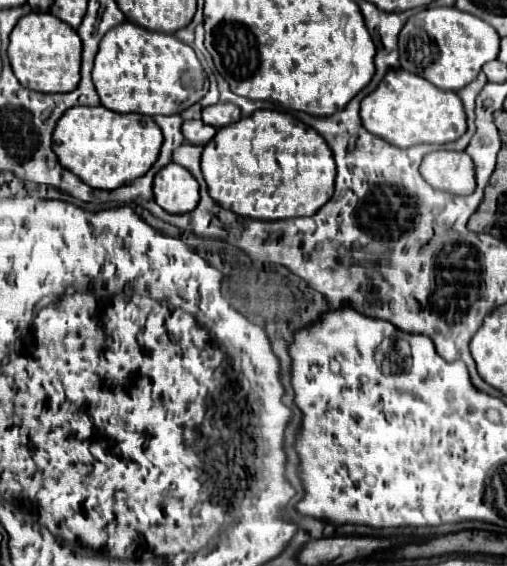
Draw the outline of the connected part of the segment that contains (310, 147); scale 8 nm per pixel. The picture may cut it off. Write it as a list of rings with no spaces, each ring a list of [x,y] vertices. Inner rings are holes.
[[[257,110],[231,126],[217,130],[215,138],[205,146],[201,170],[209,186],[209,196],[223,208],[253,220],[285,220],[297,216],[313,216],[331,196],[335,182],[335,162],[327,142],[311,130],[311,126],[287,112]]]

